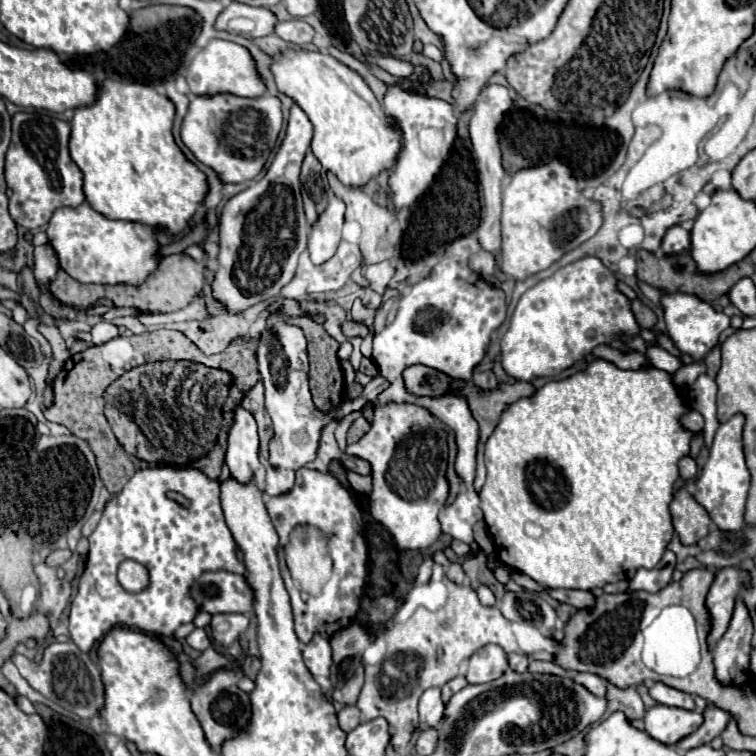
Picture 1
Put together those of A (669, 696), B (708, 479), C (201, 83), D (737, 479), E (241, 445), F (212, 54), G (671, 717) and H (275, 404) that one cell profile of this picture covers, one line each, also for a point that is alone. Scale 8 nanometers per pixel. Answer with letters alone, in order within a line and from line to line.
A
B D
C F
E
G
H

